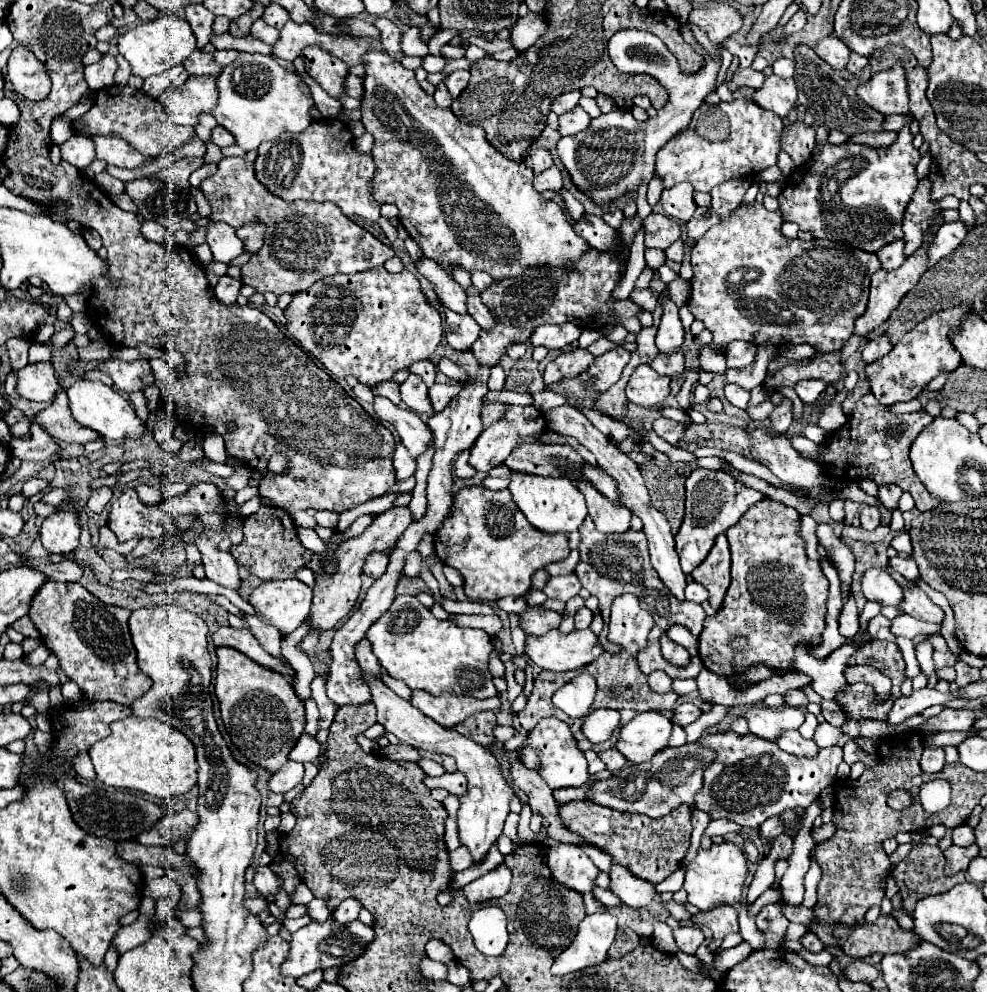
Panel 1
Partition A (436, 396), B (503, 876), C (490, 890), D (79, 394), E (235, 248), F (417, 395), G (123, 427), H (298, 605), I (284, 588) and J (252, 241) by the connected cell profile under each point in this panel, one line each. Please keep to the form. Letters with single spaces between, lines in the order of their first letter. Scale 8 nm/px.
A
B C
D G
E
F
H I
J

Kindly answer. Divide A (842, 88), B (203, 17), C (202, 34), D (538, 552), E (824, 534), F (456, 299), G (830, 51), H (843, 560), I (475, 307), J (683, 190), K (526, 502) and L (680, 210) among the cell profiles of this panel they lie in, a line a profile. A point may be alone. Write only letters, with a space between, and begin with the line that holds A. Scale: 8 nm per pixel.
A
B C
D
E H
F
G
I
J L
K

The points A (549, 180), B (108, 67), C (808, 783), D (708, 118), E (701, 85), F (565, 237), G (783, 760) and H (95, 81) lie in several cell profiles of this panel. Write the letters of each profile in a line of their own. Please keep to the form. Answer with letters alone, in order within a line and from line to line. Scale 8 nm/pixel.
A
B H
C G
D
E
F

